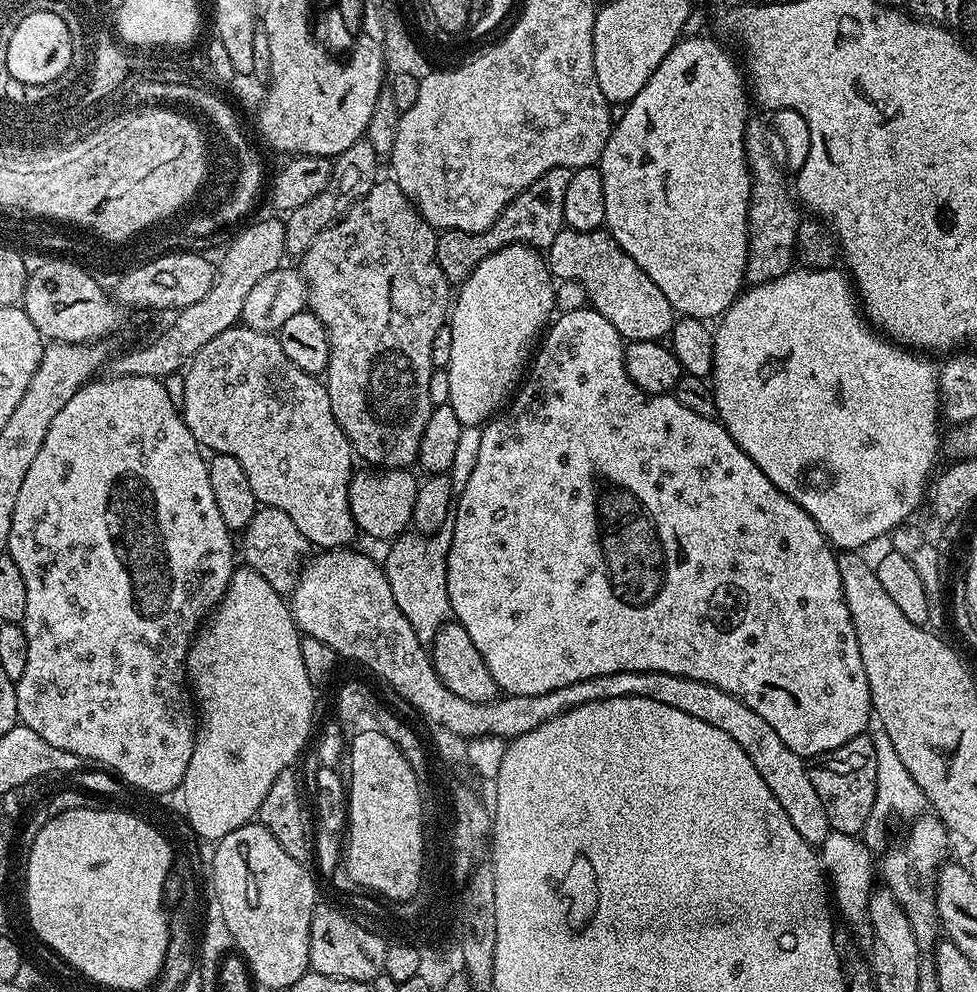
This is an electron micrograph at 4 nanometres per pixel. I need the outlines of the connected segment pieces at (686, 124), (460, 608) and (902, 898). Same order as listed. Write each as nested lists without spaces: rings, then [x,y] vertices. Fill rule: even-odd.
[[[708,34],[692,36],[688,39],[677,40],[670,54],[658,62],[658,70],[650,74],[646,86],[634,94],[634,98],[623,105],[621,114],[612,125],[612,133],[602,150],[598,161],[598,167],[602,174],[602,186],[606,194],[606,218],[604,219],[607,231],[612,233],[612,237],[646,270],[650,277],[650,282],[666,294],[666,302],[680,316],[689,316],[695,320],[705,322],[715,321],[724,315],[729,306],[736,301],[745,287],[744,271],[748,261],[748,207],[750,206],[750,194],[752,193],[752,173],[748,171],[748,158],[744,154],[744,131],[750,119],[748,113],[750,108],[750,92],[746,87],[746,76],[741,65],[719,44],[716,40],[711,40]]]
[[[585,306],[573,312],[559,313],[551,321],[538,351],[527,369],[526,379],[519,385],[514,399],[499,415],[483,425],[478,460],[474,465],[474,470],[470,473],[470,478],[467,479],[466,488],[462,490],[455,501],[454,515],[450,520],[453,528],[453,542],[450,543],[448,560],[445,562],[446,590],[449,592],[449,606],[455,623],[463,626],[466,634],[470,634],[470,642],[474,642],[478,654],[482,654],[482,662],[486,662],[486,670],[490,670],[490,676],[494,678],[497,689],[510,696],[546,694],[558,690],[562,686],[570,686],[570,682],[582,682],[586,678],[594,678],[598,674],[661,672],[662,674],[678,674],[682,678],[694,678],[698,682],[718,686],[718,690],[726,690],[726,694],[737,696],[742,702],[746,702],[746,706],[750,706],[750,710],[762,714],[762,718],[766,718],[766,722],[770,722],[770,727],[778,734],[778,738],[782,738],[782,742],[786,742],[786,746],[790,746],[790,750],[794,750],[794,754],[805,758],[815,758],[823,752],[829,752],[846,742],[850,742],[850,738],[865,735],[870,728],[868,719],[871,721],[874,716],[872,695],[870,694],[870,686],[866,682],[866,666],[862,666],[862,654],[858,650],[858,638],[854,630],[854,622],[850,618],[850,610],[844,601],[842,578],[838,574],[838,562],[836,561],[837,553],[814,522],[814,518],[810,518],[810,514],[806,510],[802,510],[802,506],[798,506],[798,502],[794,502],[789,496],[782,494],[782,490],[778,490],[778,486],[774,486],[774,482],[770,482],[770,478],[766,478],[766,474],[762,474],[762,470],[758,470],[758,466],[741,450],[738,442],[734,442],[734,438],[730,438],[730,434],[724,429],[724,425],[720,423],[719,419],[694,414],[694,410],[686,410],[686,406],[682,406],[682,402],[678,402],[675,395],[650,396],[638,386],[634,386],[634,382],[630,382],[630,378],[624,373],[625,347],[624,337],[620,336],[618,330],[614,330],[614,326],[610,326],[610,322],[606,322],[606,318],[602,318],[602,314],[598,314],[595,308]]]
[[[923,814],[911,821],[908,837],[901,844],[887,849],[878,860],[878,876],[882,879],[883,887],[889,888],[894,898],[902,906],[906,918],[910,918],[914,938],[921,949],[928,950],[938,940],[938,917],[936,914],[936,875],[942,865],[949,859],[948,840],[950,833],[942,821],[935,815]],[[893,846],[893,848],[892,848]],[[948,856],[948,857],[947,857]],[[937,932],[937,936],[936,936]]]

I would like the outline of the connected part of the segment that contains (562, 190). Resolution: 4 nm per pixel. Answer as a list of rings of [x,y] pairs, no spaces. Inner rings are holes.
[[[571,168],[546,170],[542,178],[538,178],[530,186],[526,186],[526,190],[519,192],[486,230],[467,232],[443,229],[436,238],[436,261],[438,266],[442,266],[442,274],[447,278],[449,285],[463,284],[465,278],[474,270],[474,266],[478,266],[482,258],[494,254],[499,248],[511,244],[527,244],[528,247],[537,250],[549,248],[554,238],[558,238],[560,231],[566,227],[562,206],[572,173]]]

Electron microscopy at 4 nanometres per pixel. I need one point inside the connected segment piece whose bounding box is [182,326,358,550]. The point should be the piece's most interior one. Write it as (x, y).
(244, 399)

